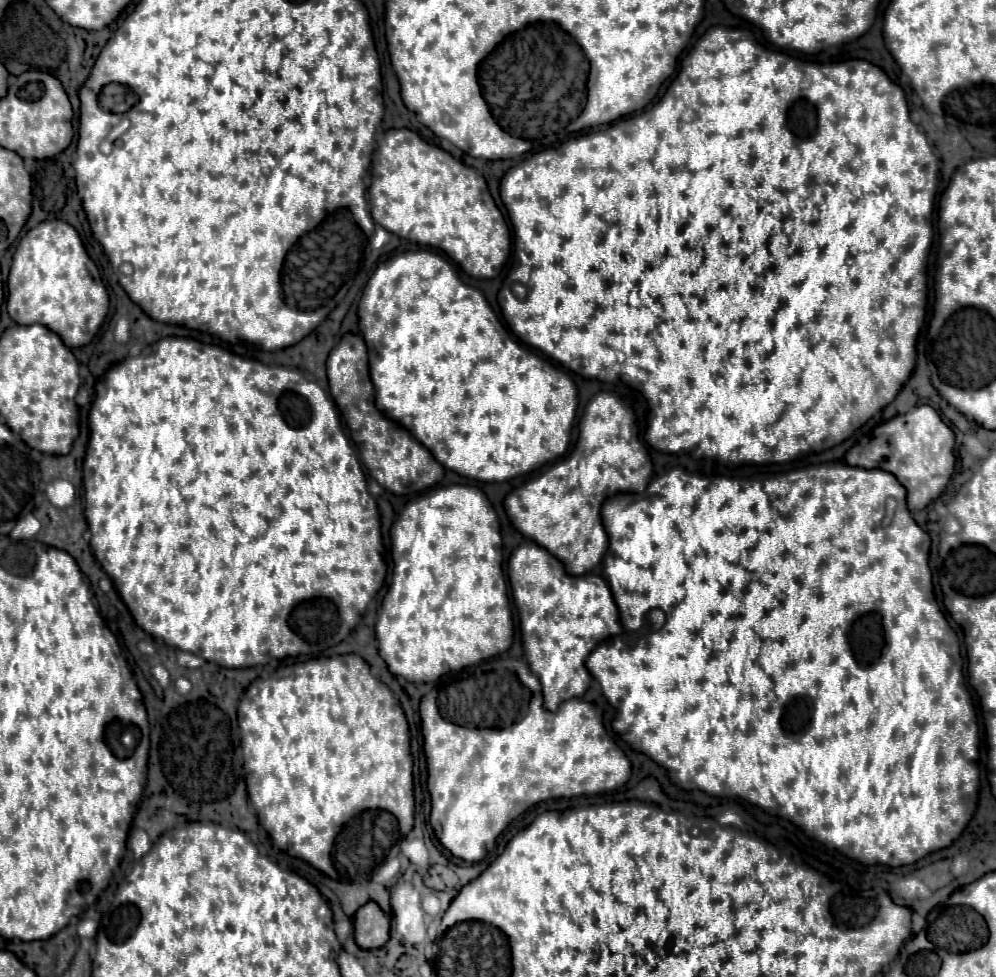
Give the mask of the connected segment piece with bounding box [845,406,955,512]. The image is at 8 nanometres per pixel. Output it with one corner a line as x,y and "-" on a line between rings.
917,406
903,416
895,416
877,426
869,438
857,442
845,454
845,462
847,466
859,466
865,470
881,468
891,472
907,488
907,508
915,512
923,510
931,500
935,500
949,482
955,466
953,444
955,434
939,418
939,414
931,406

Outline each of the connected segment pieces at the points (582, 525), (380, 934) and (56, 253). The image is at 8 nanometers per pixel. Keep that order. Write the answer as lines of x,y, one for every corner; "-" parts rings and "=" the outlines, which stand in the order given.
597,394
587,404
579,420
579,438
575,446
577,446
575,452
551,464
549,470
543,472
539,478
513,490
505,498
505,512
511,524
523,536
537,542
541,548
549,550
549,554
553,554
557,560
561,560
567,574
581,576
581,574
591,572
595,566
599,566
607,550
607,544
609,544
607,534
601,524
601,516
599,516
603,500
617,492
629,492
629,490
643,492
651,478
651,460
647,454
647,448
643,448
643,442
639,440
639,430
635,424
633,408
613,394
=
369,902
353,916
355,942
363,950
381,948
389,940
389,916
375,904
=
47,220
29,230
21,242
17,244
17,250
13,254
9,278
7,278
7,314
17,324
37,324
49,326
69,348
79,348
91,342
91,338
97,334
101,322
105,320
109,310
109,296
101,282
101,274
93,260
87,256
81,238
73,226
69,226
63,220

